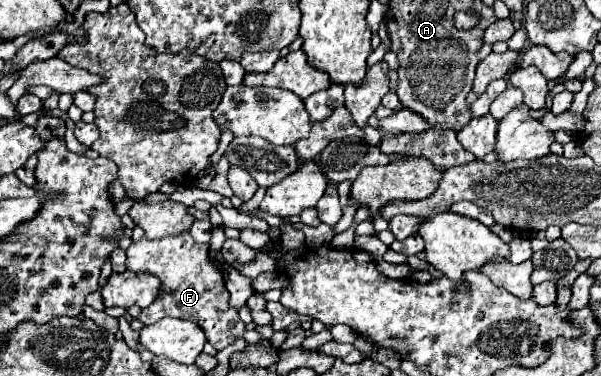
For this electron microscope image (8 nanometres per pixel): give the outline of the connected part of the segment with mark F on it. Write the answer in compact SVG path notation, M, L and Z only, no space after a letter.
M181 233L179 237L165 237L159 241L141 237L127 249L125 265L129 271L149 271L159 275L163 281L163 289L157 299L149 307L141 309L138 319L144 325L153 324L163 317L195 321L205 331L207 341L219 351L235 343L235 339L245 333L245 323L239 319L237 309L231 309L227 303L229 291L225 289L223 271L213 267L207 243L195 243L189 233Z

